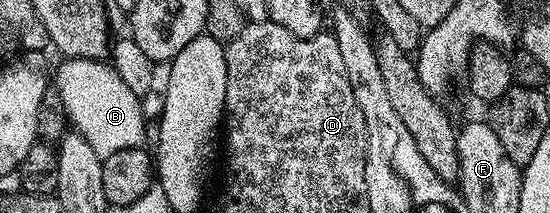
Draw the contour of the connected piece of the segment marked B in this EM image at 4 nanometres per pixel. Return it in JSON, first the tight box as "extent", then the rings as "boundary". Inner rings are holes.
{"extent":[55,58,147,158],"boundary":[[[66,58],[55,69],[57,85],[70,124],[87,139],[101,158],[116,151],[140,148],[147,129],[140,96],[119,81],[116,71],[104,60],[96,58]]]}

